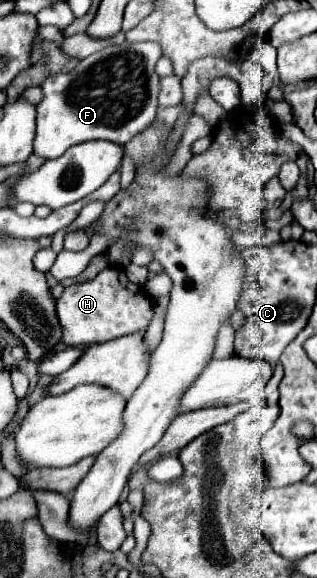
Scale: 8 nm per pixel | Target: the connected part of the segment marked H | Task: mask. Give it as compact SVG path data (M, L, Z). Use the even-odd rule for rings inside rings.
M106 268L90 282L68 286L58 298L56 312L62 324L62 342L66 346L88 346L146 330L152 308L152 298L138 284L132 284L120 268Z

